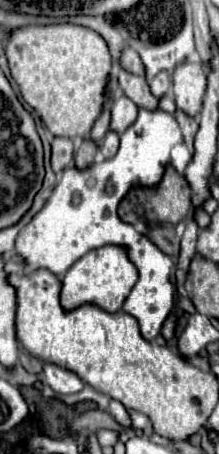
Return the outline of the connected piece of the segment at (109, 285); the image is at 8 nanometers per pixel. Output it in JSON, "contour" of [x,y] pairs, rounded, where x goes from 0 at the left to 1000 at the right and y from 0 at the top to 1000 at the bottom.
{"contour":[[[470,542],[470,546],[416,551],[306,595],[306,604],[279,621],[288,626],[279,630],[279,674],[288,674],[288,683],[324,687],[361,674],[425,670],[425,674],[516,692],[562,674],[562,661],[598,643],[616,617],[626,617],[626,599],[616,599],[616,586],[580,573],[571,546]]]}

